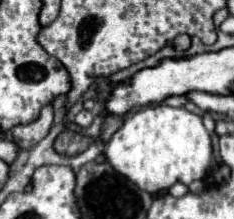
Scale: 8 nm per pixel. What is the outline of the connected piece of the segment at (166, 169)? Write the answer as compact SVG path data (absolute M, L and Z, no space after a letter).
M141 107L129 115L105 145L109 165L147 193L167 191L171 185L193 183L207 175L213 147L211 135L199 115L183 107Z

